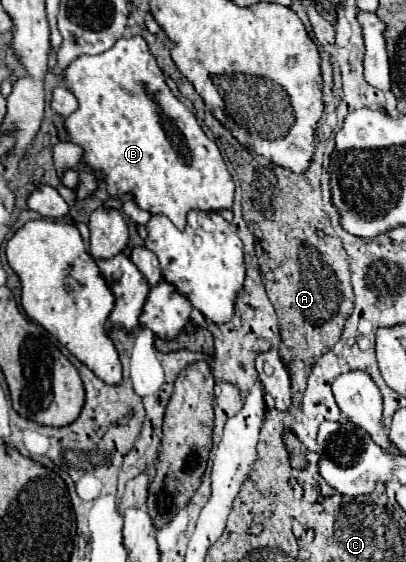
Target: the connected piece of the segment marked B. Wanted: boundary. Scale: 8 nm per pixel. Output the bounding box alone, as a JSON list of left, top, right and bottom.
[63,36,235,230]

